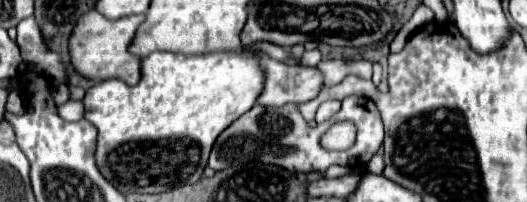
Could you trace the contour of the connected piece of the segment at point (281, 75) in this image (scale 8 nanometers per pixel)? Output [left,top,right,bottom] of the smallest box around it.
[259,58,325,106]

